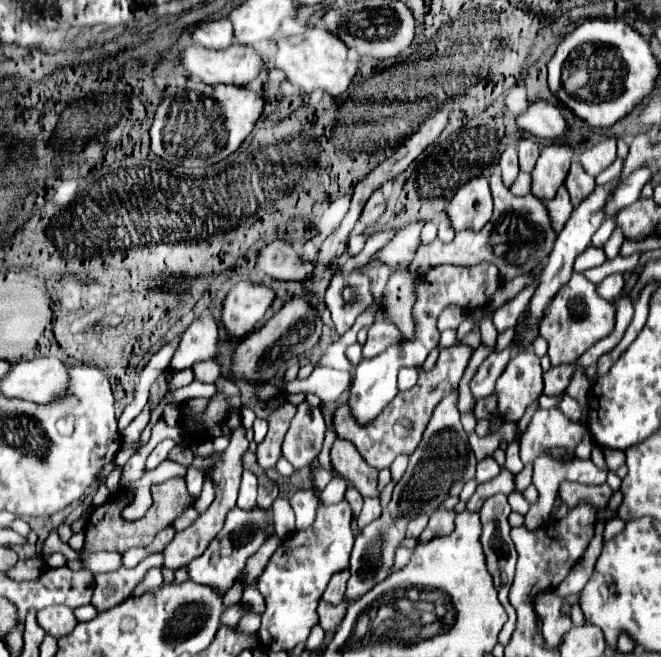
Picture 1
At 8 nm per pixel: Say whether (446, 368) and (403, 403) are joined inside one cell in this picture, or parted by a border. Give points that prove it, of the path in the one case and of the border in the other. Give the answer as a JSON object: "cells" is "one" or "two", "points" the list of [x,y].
{"cells":"one","points":[[425,389]]}

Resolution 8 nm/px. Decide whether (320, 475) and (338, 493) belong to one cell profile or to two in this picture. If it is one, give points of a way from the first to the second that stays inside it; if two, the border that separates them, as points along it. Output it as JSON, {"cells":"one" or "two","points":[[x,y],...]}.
{"cells":"two","points":[[320,493],[334,479],[335,476],[340,476]]}

